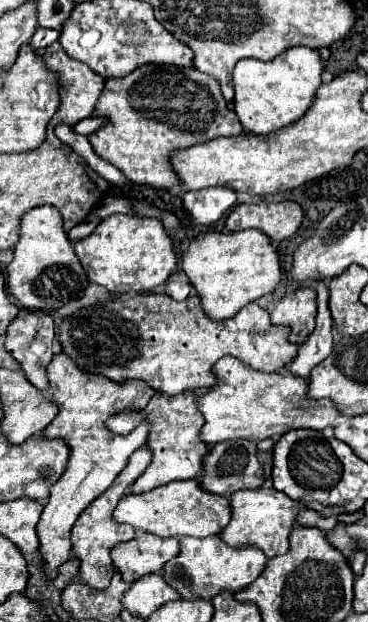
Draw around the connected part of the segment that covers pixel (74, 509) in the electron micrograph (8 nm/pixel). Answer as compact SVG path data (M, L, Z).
M58 352L48 364L48 382L50 396L56 404L60 404L60 412L46 426L46 438L64 438L70 446L70 458L64 476L50 488L50 498L42 510L40 522L36 526L40 538L40 556L46 564L46 574L54 576L56 568L70 558L70 530L80 516L80 512L110 484L116 476L126 468L128 458L134 450L146 444L146 432L150 432L150 424L146 420L134 428L134 432L126 436L118 436L106 430L106 418L116 414L122 408L144 408L148 400L154 396L154 390L144 380L126 380L124 384L114 384L114 380L106 380L104 376L86 372L66 356L66 352Z

